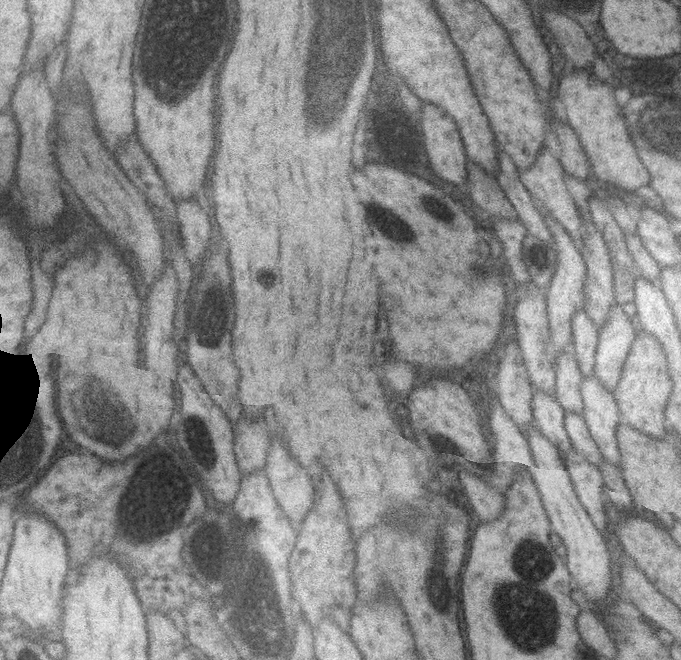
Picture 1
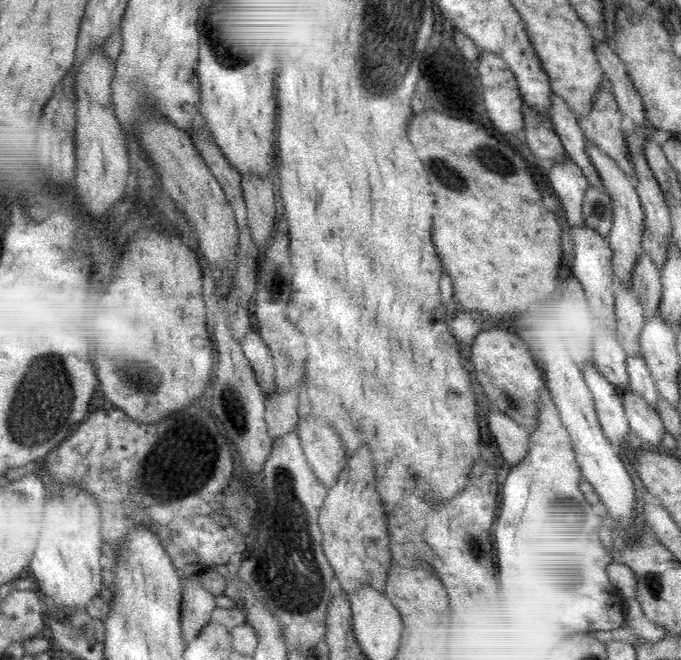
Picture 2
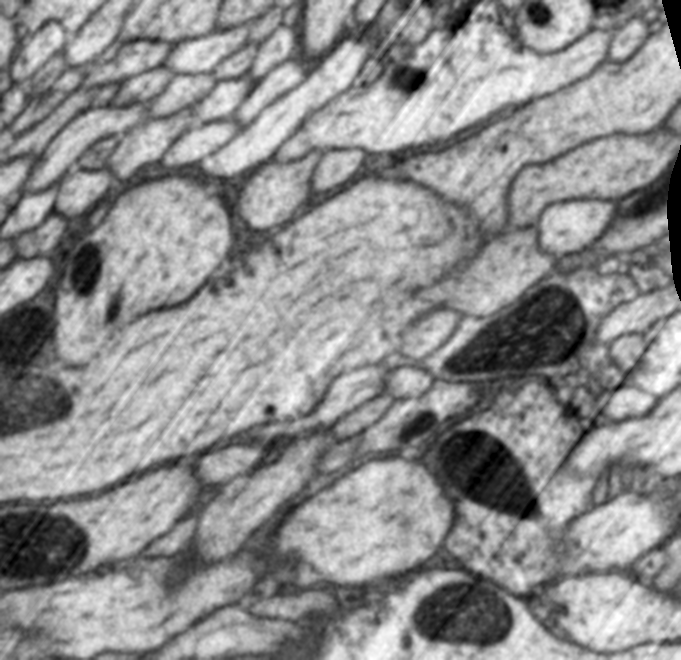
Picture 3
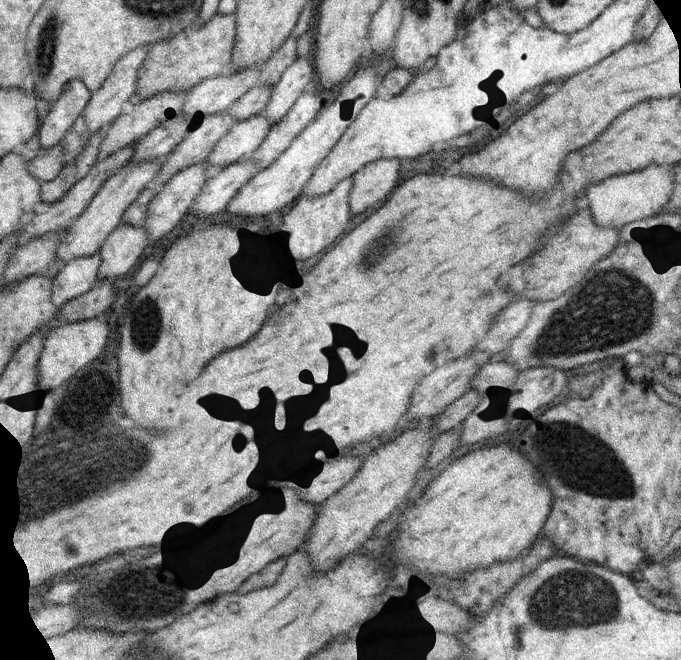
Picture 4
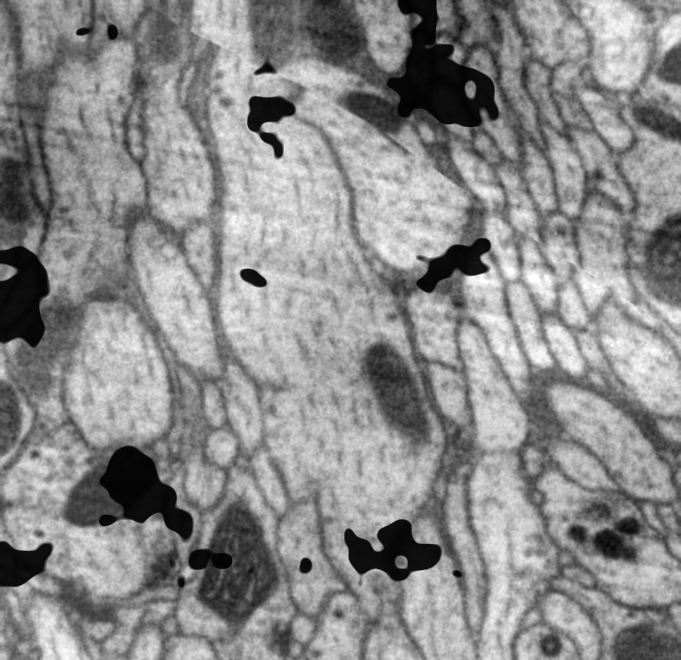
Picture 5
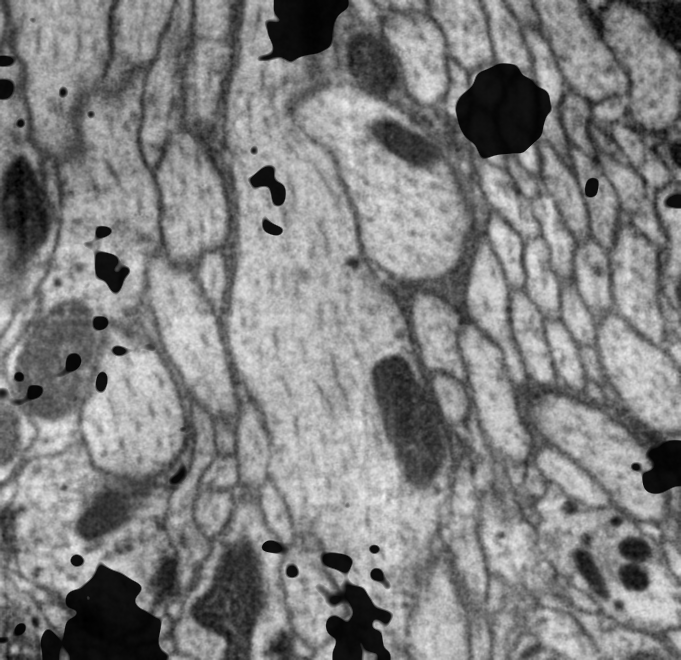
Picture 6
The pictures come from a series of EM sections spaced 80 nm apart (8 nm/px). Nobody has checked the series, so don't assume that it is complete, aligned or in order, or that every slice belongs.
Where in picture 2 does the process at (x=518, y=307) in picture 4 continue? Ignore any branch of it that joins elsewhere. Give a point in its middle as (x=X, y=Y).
(x=324, y=456)

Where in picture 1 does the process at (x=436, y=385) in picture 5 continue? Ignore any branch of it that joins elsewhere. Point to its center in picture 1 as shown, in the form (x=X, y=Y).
(x=487, y=504)

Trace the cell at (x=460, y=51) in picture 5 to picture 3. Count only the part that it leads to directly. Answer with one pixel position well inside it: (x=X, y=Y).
(x=31, y=210)

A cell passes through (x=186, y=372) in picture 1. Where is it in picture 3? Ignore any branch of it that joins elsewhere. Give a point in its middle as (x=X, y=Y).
(x=359, y=419)

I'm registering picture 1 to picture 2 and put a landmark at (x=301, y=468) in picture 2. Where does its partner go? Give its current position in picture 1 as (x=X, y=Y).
(x=267, y=516)

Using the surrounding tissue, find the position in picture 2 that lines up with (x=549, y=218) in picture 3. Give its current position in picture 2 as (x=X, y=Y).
(x=388, y=612)

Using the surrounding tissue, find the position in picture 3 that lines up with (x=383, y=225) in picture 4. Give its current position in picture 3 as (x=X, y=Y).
(x=335, y=214)

